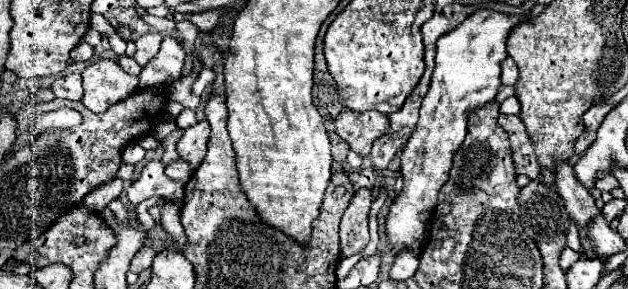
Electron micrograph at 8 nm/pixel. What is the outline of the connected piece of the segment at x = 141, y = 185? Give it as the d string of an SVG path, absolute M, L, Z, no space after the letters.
M154 159L150 161L144 171L140 173L140 179L134 181L126 189L126 197L132 205L140 205L146 199L182 199L184 197L184 183L182 181L172 181L164 175L164 165L162 161Z

